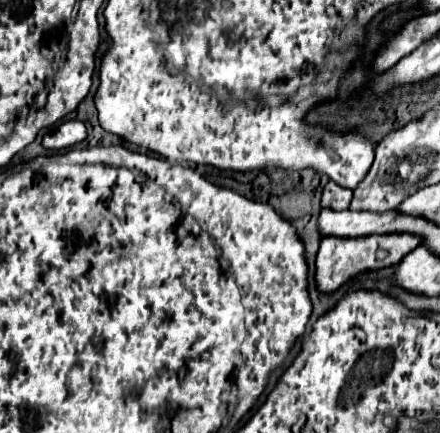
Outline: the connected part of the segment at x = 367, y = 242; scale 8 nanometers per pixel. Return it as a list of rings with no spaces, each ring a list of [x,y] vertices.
[[[388,233],[388,235],[366,235],[366,237],[324,237],[316,257],[318,289],[324,293],[332,293],[350,277],[354,277],[358,271],[382,269],[394,265],[402,261],[418,245],[422,245],[422,237],[410,233]]]

